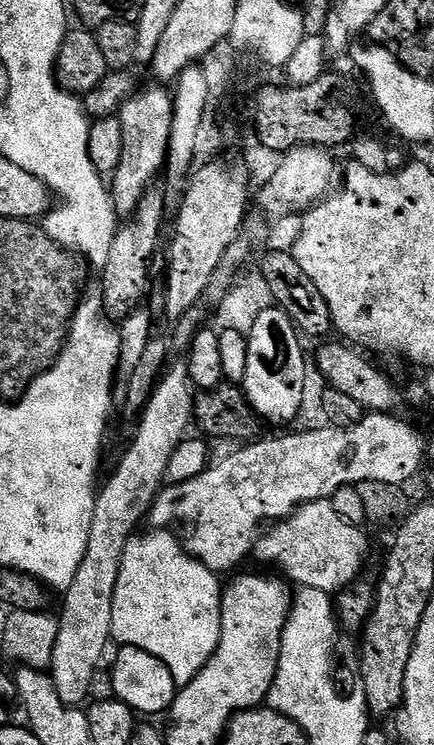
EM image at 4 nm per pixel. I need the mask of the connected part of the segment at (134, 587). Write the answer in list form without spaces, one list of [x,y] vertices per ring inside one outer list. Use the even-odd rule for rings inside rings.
[[[150,532],[148,534],[133,535],[129,541],[129,548],[123,552],[123,558],[119,566],[118,582],[115,584],[114,598],[112,599],[111,606],[111,639],[119,645],[129,648],[138,648],[146,650],[147,653],[158,658],[167,669],[170,670],[172,678],[174,678],[177,687],[184,687],[190,683],[194,677],[209,663],[213,654],[216,652],[217,647],[220,645],[221,636],[221,602],[223,600],[223,585],[220,584],[221,580],[217,573],[211,571],[203,563],[195,560],[188,552],[182,549],[181,541],[175,536],[172,537],[168,534],[160,532]]]

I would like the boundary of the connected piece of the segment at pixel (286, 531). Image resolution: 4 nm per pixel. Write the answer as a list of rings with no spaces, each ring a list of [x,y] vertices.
[[[329,499],[301,504],[288,517],[273,523],[268,528],[272,529],[255,541],[254,556],[264,564],[281,568],[293,585],[313,587],[329,594],[343,592],[359,577],[356,575],[364,564],[366,544],[363,534],[344,520],[333,504]]]

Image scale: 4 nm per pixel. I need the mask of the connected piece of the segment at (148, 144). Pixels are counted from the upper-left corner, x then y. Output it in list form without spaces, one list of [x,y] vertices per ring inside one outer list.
[[[152,86],[152,96],[137,100],[129,96],[118,109],[118,121],[122,126],[122,162],[118,162],[110,180],[112,201],[121,217],[131,217],[139,206],[143,194],[150,188],[152,179],[163,173],[168,159],[168,143],[172,133],[173,93],[164,86]]]

